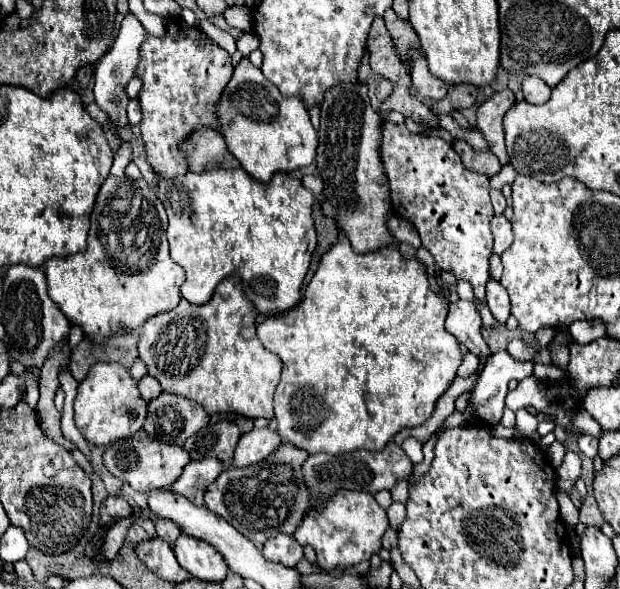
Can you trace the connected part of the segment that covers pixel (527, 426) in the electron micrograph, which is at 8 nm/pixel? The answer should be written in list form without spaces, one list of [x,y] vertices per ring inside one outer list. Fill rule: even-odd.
[[[520,409],[515,414],[517,426],[523,436],[529,437],[537,431],[539,421],[536,416],[530,414],[525,409]]]

